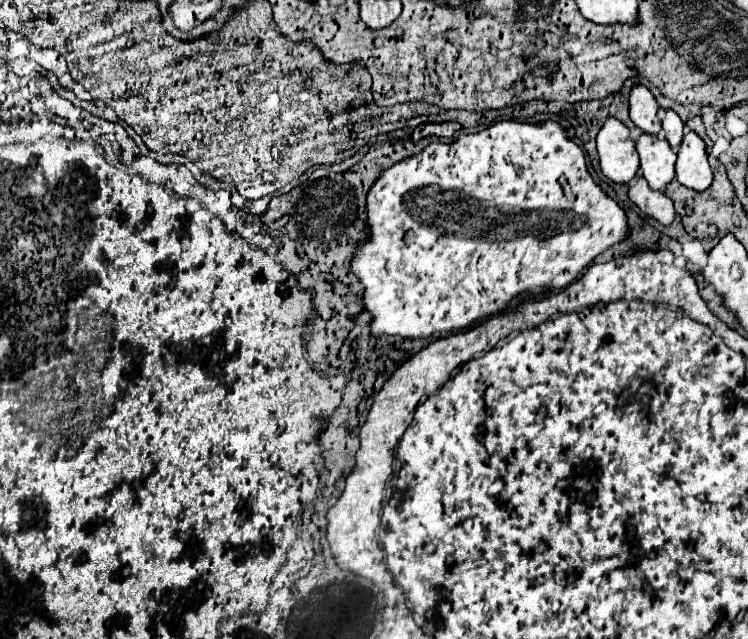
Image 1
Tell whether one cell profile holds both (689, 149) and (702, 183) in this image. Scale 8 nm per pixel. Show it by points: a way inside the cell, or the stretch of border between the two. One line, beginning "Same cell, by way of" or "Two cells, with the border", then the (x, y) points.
Same cell, by way of (693, 166)

